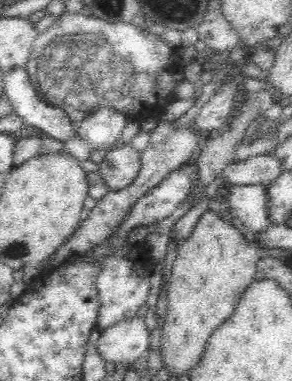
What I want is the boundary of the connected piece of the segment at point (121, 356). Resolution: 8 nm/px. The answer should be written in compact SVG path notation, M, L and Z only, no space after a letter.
M134 316L100 332L95 348L104 361L132 363L147 354L149 334L143 318Z

